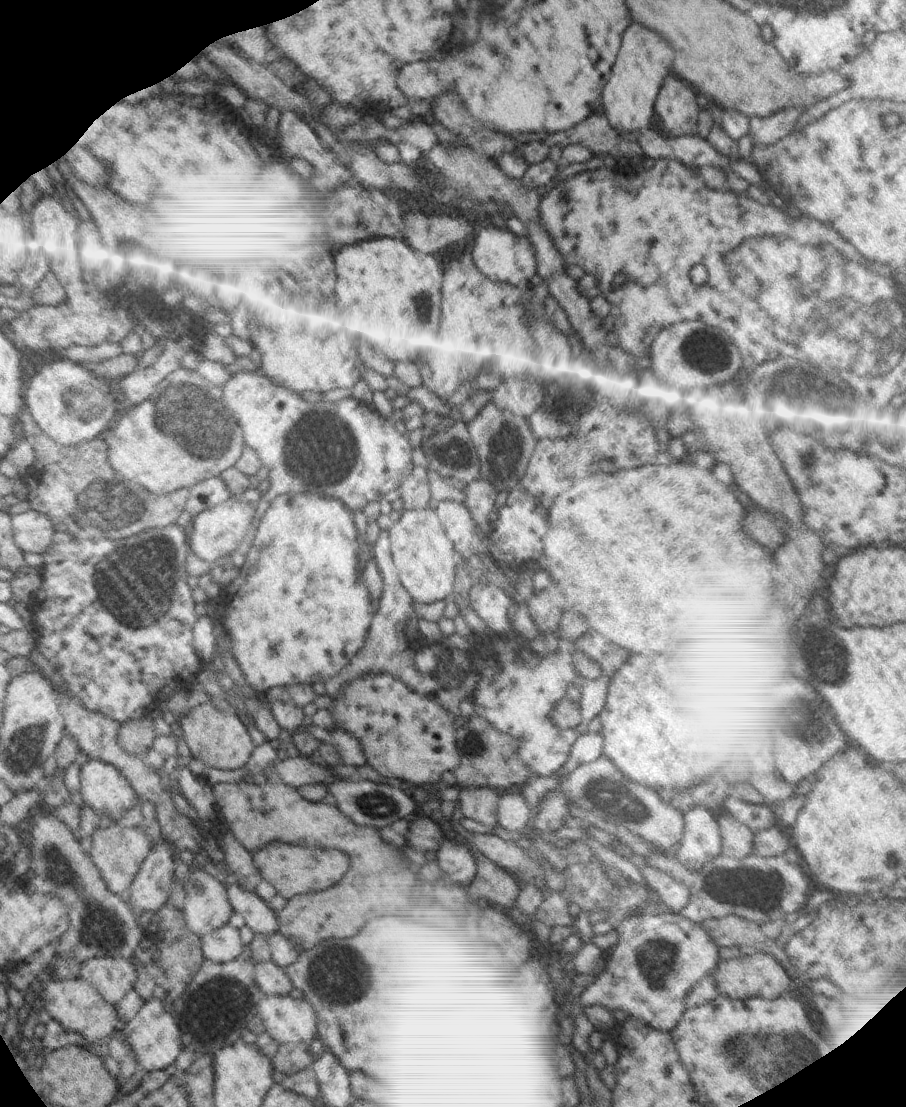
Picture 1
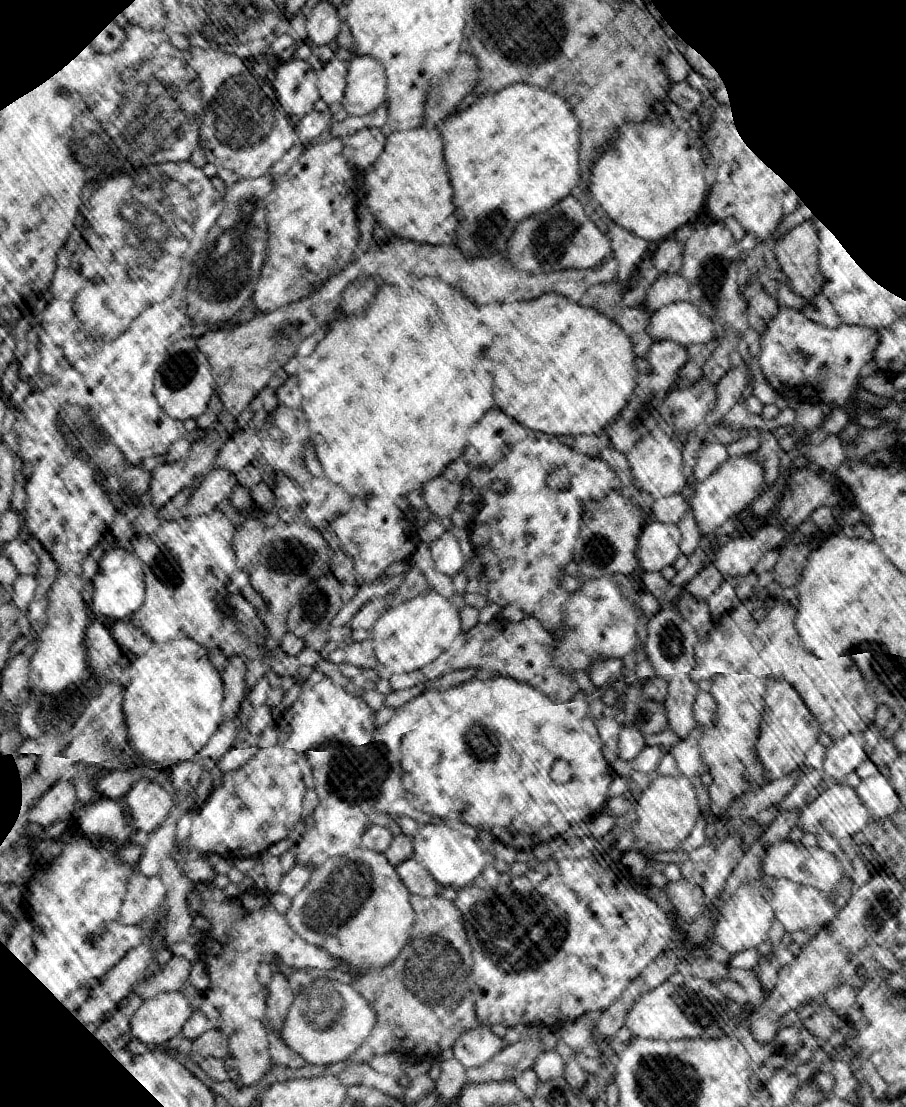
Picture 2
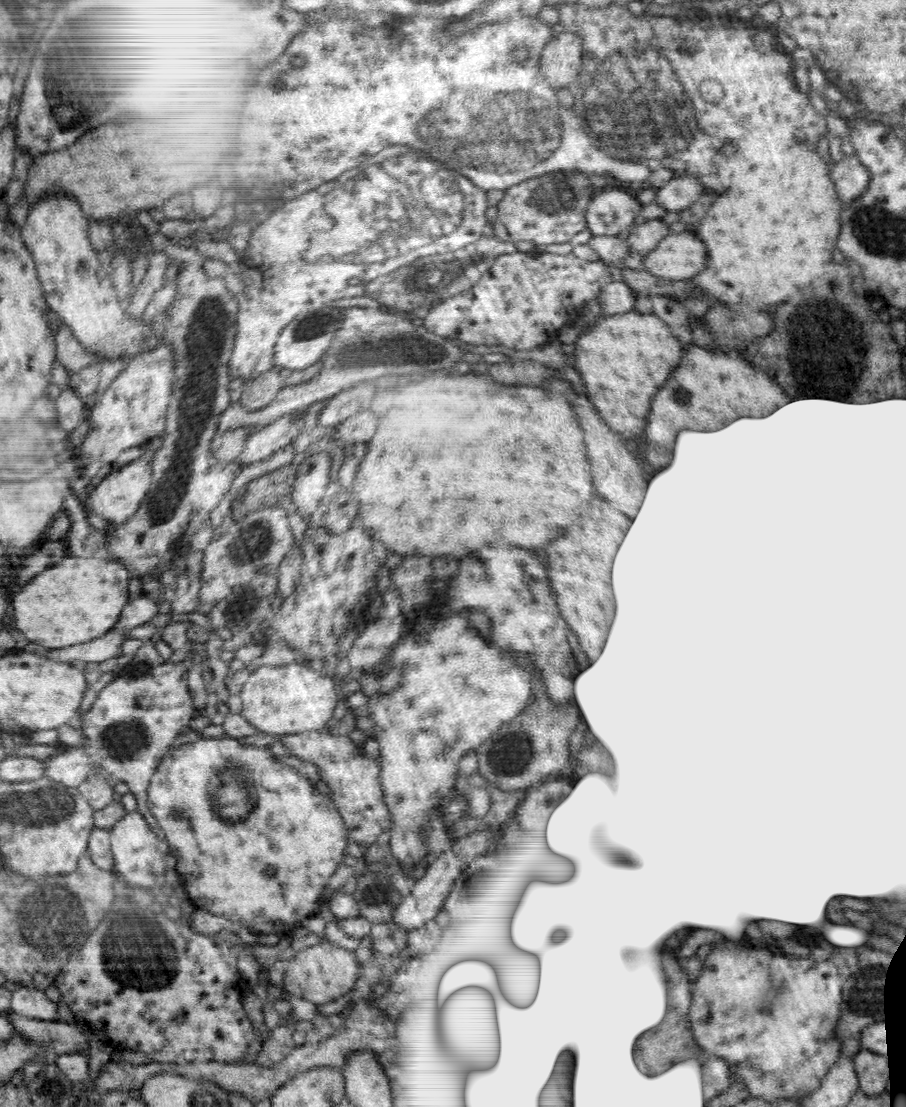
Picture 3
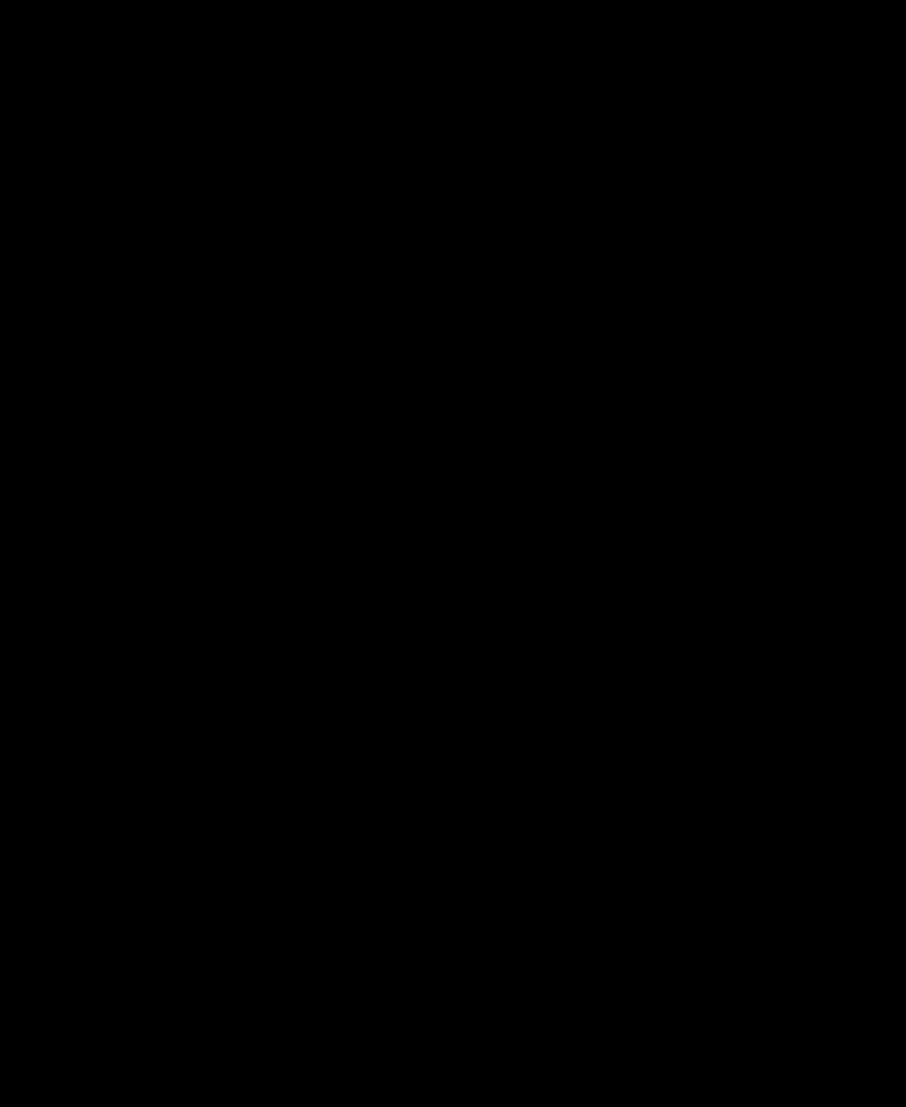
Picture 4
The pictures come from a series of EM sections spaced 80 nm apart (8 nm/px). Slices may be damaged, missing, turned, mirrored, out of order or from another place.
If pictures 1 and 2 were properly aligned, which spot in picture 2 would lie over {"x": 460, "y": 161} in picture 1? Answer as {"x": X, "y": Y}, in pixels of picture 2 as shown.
{"x": 31, "y": 648}

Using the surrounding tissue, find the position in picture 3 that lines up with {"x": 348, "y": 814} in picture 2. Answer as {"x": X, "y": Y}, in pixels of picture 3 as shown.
{"x": 90, "y": 761}

